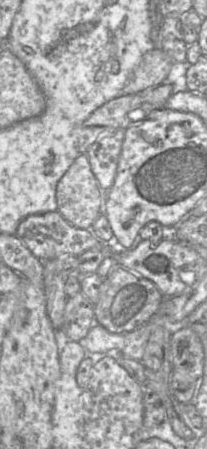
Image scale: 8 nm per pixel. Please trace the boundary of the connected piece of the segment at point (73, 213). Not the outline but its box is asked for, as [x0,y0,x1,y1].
[57,154,104,229]

